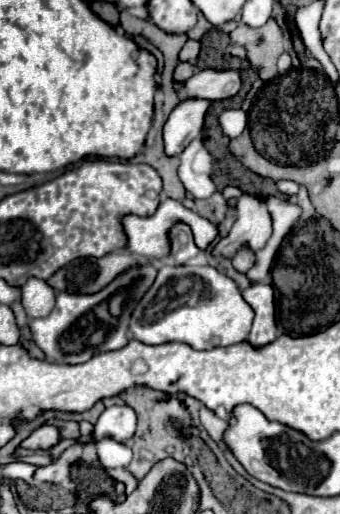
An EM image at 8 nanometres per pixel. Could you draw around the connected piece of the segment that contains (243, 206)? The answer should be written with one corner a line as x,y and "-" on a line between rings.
241,195
235,205
235,221
227,233
213,243
213,255
231,257
235,251
247,247
249,251
259,251
271,237
271,215
265,201
253,195

